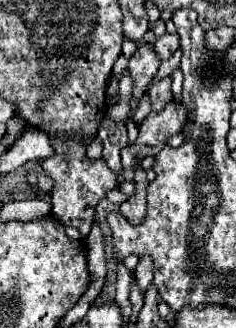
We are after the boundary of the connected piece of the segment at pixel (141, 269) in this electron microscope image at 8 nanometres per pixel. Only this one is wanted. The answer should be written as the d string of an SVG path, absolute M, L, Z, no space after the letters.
M143 256L135 268L135 280L141 292L147 292L147 289L153 282L153 261L150 256Z

